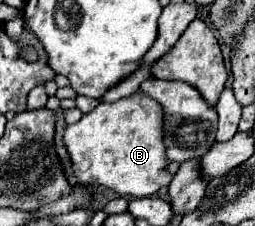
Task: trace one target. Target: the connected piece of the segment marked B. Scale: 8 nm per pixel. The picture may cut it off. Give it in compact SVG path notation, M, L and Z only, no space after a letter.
M141 91L133 93L127 99L119 99L117 103L101 101L91 113L83 115L79 123L67 125L65 129L65 147L73 161L73 173L79 183L85 185L103 185L113 189L119 195L127 197L151 197L159 191L159 187L169 185L173 175L167 171L167 165L171 163L167 159L167 149L163 147L163 107Z

